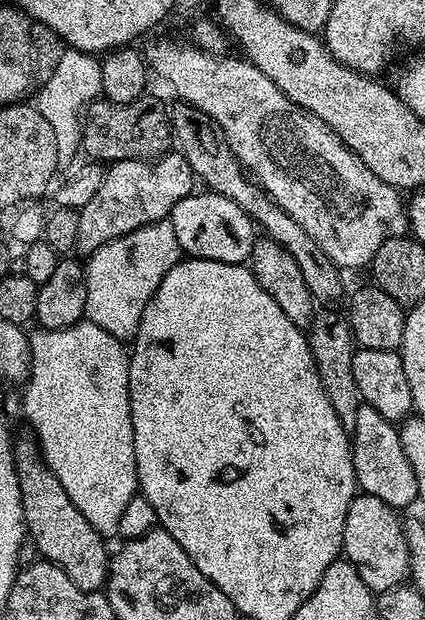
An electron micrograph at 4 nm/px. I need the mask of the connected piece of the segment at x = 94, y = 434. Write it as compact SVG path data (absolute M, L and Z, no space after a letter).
M81 319L65 329L37 328L28 338L32 352L32 371L23 386L24 417L32 424L34 440L48 470L62 483L66 495L82 515L105 539L115 538L118 522L132 497L137 496L134 423L130 411L128 386L129 350L93 321Z

